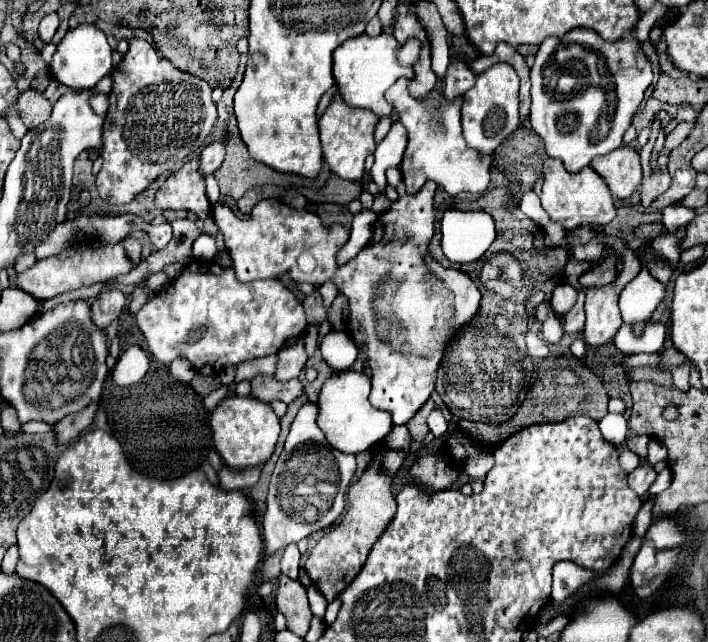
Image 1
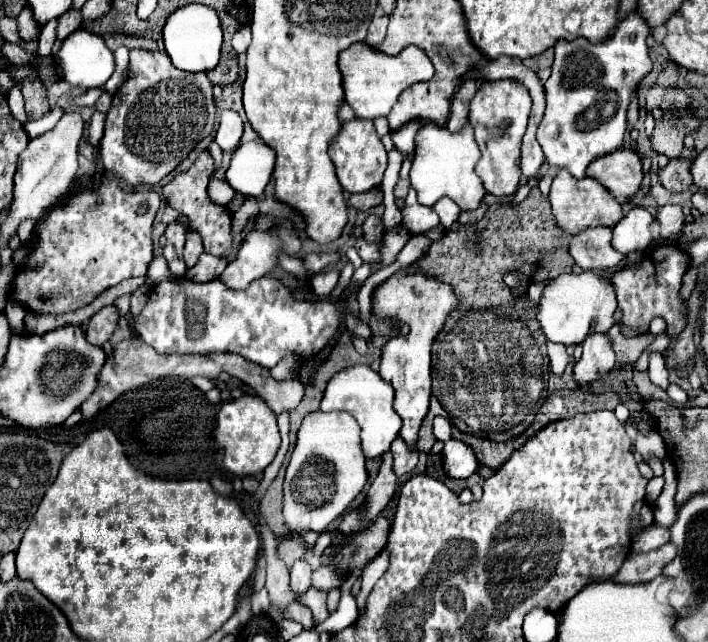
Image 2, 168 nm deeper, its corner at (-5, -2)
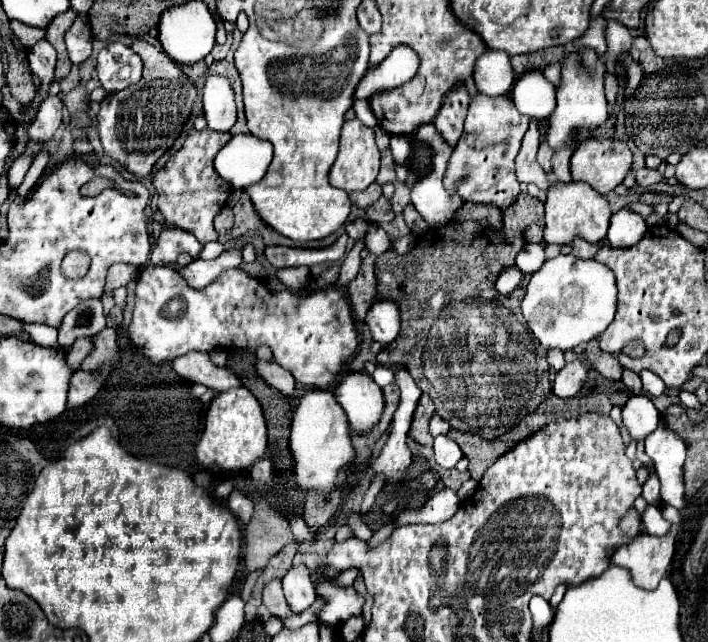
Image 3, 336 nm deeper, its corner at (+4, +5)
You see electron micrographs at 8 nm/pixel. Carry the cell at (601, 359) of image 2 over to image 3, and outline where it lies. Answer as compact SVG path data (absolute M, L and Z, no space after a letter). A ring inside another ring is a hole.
M579 360L567 364L561 372L557 372L555 380L553 380L553 394L559 398L573 398L579 394L579 390L583 388L585 380L587 380L587 366L581 364Z

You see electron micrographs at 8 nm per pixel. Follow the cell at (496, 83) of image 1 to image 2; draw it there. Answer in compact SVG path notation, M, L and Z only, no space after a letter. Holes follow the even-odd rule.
M514 79L486 81L480 85L478 93L470 103L470 123L474 127L476 143L482 151L482 159L476 165L478 177L484 181L484 187L492 195L510 195L518 189L520 181L520 141L526 131L530 115L530 95L526 87Z

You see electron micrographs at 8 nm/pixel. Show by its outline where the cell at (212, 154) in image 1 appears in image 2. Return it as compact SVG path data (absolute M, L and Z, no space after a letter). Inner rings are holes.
M226 109L220 117L220 127L216 131L216 143L222 151L232 153L238 145L240 145L240 137L242 137L242 119L236 111Z

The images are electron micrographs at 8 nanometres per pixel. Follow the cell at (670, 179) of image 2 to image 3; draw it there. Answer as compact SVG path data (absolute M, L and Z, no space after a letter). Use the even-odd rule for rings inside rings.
M641 168L635 172L635 182L639 186L651 186L651 184L657 184L661 182L663 176L657 172L657 170L649 170L649 168Z

